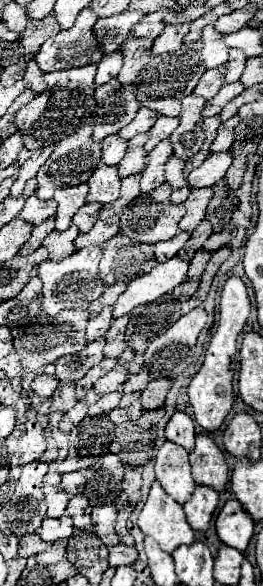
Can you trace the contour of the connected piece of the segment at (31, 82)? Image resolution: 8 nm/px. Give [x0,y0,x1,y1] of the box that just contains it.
[23,61,45,93]

